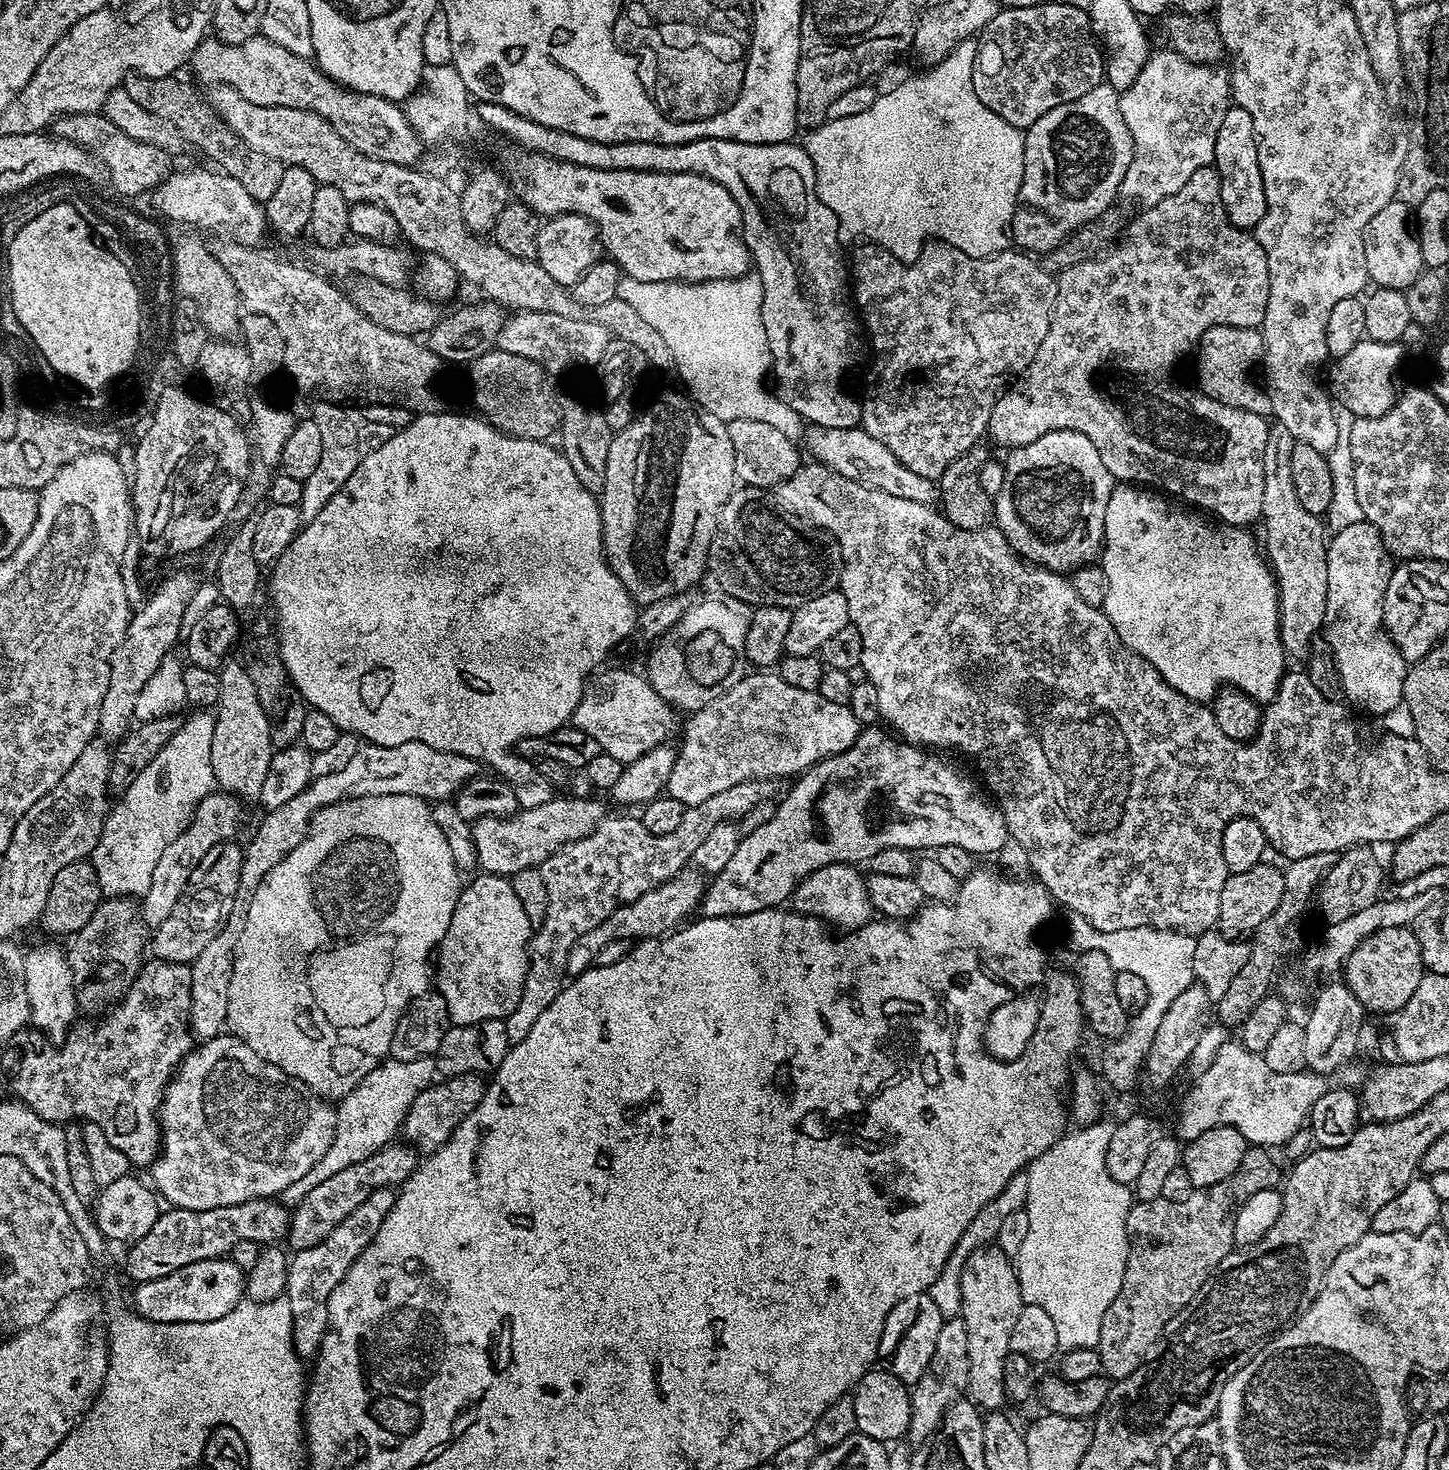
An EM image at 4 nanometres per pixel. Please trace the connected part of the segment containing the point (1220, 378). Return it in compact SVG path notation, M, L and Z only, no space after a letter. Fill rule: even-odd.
M1214 326L1210 330L1206 330L1206 334L1202 334L1200 343L1194 352L1194 361L1196 360L1196 380L1197 380L1197 382L1195 381L1195 383L1198 385L1199 391L1205 392L1210 398L1214 398L1214 402L1222 402L1226 406L1234 406L1238 410L1250 410L1250 414L1258 414L1259 416L1262 416L1265 418L1271 417L1272 416L1272 403L1270 402L1270 398L1268 397L1267 387L1265 387L1265 385L1261 383L1261 381L1260 381L1260 384L1258 381L1256 381L1256 372L1258 376L1258 369L1261 367L1263 359L1264 359L1264 333L1263 331L1261 331L1260 328L1247 328L1246 326Z

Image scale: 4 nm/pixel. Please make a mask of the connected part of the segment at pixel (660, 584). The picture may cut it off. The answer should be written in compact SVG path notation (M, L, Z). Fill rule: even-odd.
M662 393L630 426L613 435L610 454L606 454L606 482L598 493L604 559L640 606L687 593L687 588L706 576L708 551L720 508L726 506L730 494L738 487L734 442L730 442L727 423L684 396Z

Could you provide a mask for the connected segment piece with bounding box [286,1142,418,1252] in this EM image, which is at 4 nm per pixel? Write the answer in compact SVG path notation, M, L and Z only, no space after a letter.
M393 1142L370 1158L354 1162L354 1166L346 1166L346 1170L338 1170L338 1174L333 1174L331 1178L326 1178L326 1182L314 1186L314 1190L310 1190L310 1194L306 1194L306 1198L302 1198L302 1202L291 1209L292 1222L288 1227L287 1247L301 1252L310 1246L318 1246L318 1242L325 1240L338 1226L338 1222L342 1222L342 1218L350 1218L350 1214L354 1214L354 1210L358 1210L358 1206L362 1206L362 1202L366 1202L374 1190L395 1189L409 1180L417 1167L416 1149L404 1142Z

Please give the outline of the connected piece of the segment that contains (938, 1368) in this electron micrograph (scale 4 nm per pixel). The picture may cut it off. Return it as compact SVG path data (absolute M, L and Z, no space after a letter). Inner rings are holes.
M945 1319L942 1330L938 1333L938 1342L934 1345L934 1354L930 1357L930 1366L926 1366L926 1374L911 1385L912 1413L907 1439L913 1445L923 1444L928 1437L936 1433L940 1427L946 1410L956 1400L961 1399L968 1390L970 1374L970 1354L966 1351L966 1330L963 1319Z

